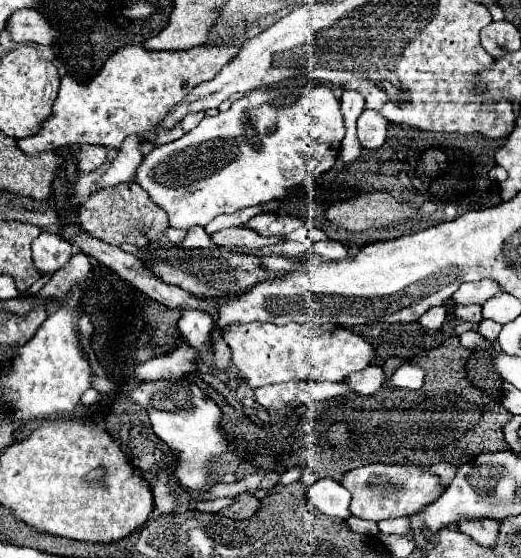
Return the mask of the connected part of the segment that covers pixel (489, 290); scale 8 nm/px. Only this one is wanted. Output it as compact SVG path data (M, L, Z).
M479 280L479 282L465 282L459 286L459 290L451 296L453 304L483 304L491 296L499 294L499 286L491 280Z

